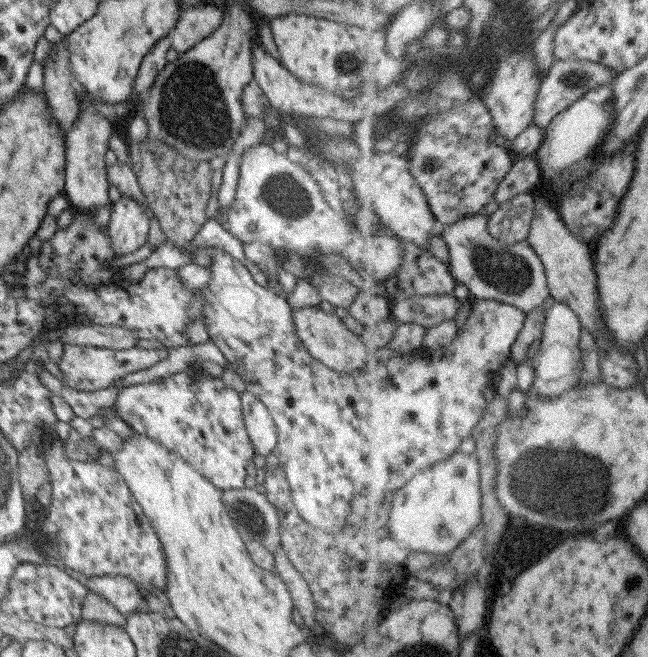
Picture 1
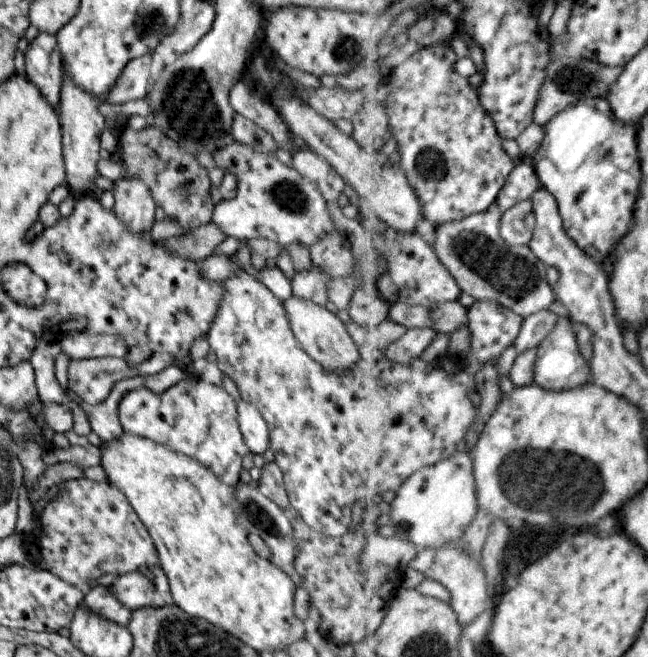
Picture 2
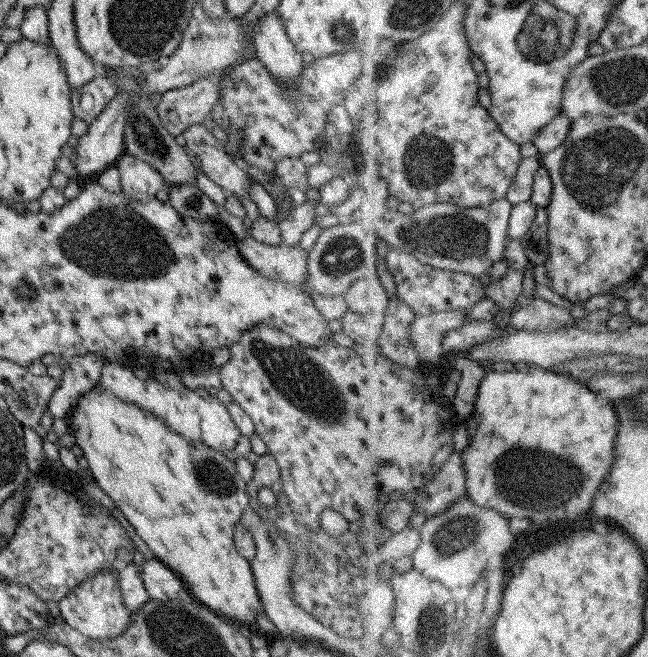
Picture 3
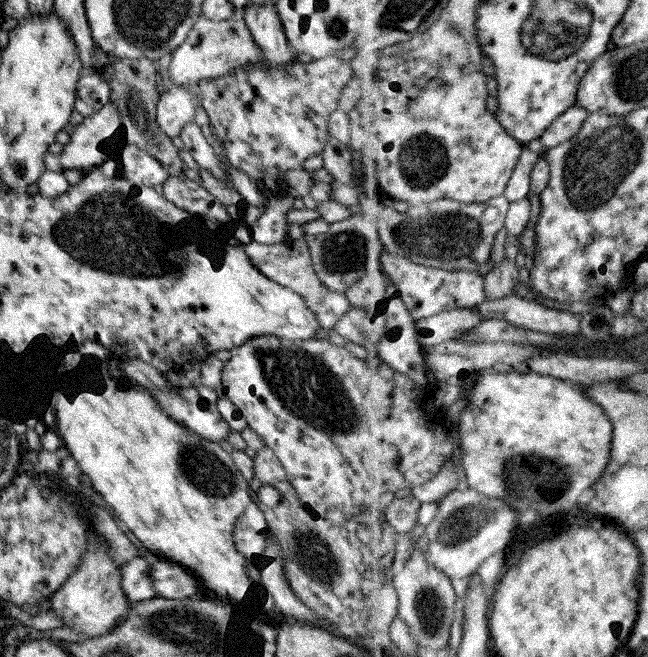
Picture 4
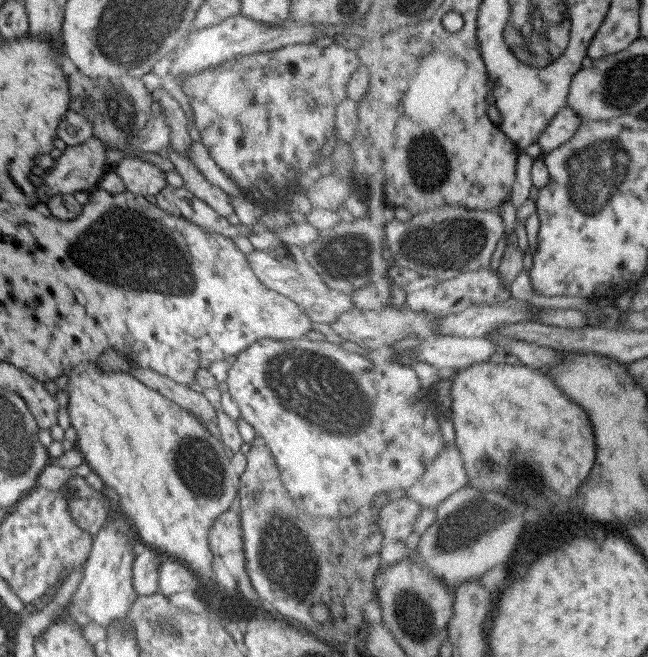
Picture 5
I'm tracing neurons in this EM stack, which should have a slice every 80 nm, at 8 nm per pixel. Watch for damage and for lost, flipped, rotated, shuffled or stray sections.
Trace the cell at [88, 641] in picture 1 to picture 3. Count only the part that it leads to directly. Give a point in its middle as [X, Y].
[94, 608]

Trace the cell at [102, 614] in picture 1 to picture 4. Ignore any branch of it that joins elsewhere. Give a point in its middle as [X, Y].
[135, 586]

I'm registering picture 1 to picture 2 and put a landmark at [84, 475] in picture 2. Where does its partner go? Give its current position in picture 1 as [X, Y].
[86, 464]

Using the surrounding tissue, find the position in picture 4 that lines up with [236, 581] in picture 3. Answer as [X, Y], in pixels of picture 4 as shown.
[244, 575]

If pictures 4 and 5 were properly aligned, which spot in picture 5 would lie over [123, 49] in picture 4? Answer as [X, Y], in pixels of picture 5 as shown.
[106, 76]

